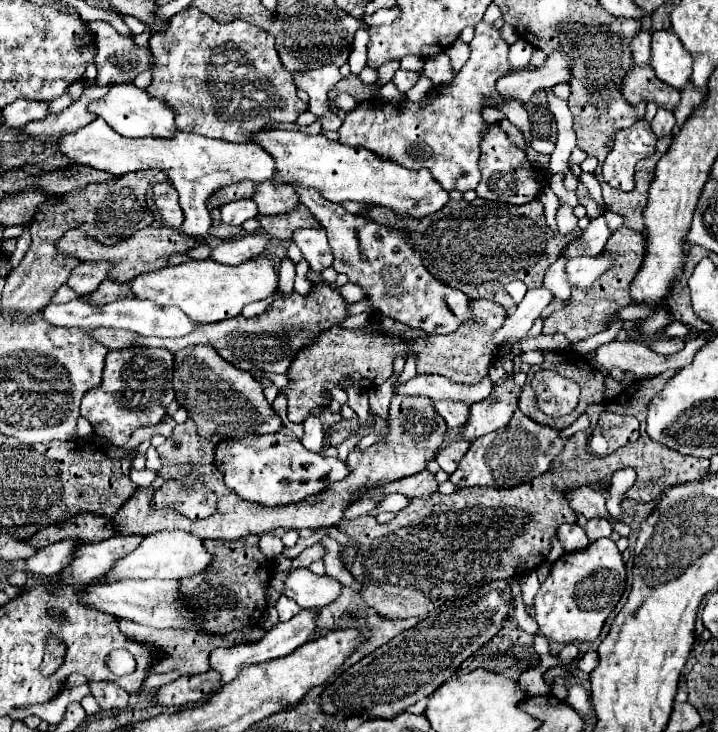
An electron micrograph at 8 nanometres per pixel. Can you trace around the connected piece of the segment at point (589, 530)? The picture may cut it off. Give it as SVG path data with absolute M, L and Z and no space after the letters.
M590 519L586 523L586 535L590 541L596 541L600 537L610 537L610 533L612 533L612 527L608 519Z

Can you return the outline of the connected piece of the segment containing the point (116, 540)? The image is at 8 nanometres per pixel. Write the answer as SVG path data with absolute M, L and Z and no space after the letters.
M116 535L98 543L86 543L76 551L76 559L60 571L56 579L72 585L90 585L100 579L116 559L132 553L142 539L142 535Z

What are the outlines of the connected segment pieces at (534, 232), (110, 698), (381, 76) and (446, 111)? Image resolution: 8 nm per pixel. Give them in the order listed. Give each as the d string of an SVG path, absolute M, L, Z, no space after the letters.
M480 197L472 203L464 199L450 201L442 211L426 215L424 219L404 219L404 215L384 211L384 207L362 211L362 215L368 215L376 223L406 231L412 245L422 253L426 269L438 281L464 291L470 299L496 301L508 315L516 311L516 303L506 293L504 285L512 279L520 279L530 289L542 287L546 269L558 259L562 249L580 235L580 229L572 235L552 233L546 225L544 205L538 199L526 205L504 205Z
M90 683L90 695L100 703L102 709L124 709L130 697L116 683Z
M393 60L384 63L378 68L378 80L376 85L382 86L392 80L395 72L400 68L400 61Z
M482 21L474 27L474 39L470 41L470 49L472 49L470 59L466 61L462 71L458 71L454 81L448 85L442 85L442 87L434 87L432 91L438 91L438 93L428 95L420 103L412 103L406 99L404 101L370 99L370 101L358 103L358 107L346 115L342 127L338 129L340 143L352 145L352 147L364 147L364 149L372 151L374 155L382 155L382 159L392 159L392 161L400 163L402 167L408 167L408 169L426 167L432 173L432 177L446 191L458 189L464 193L468 189L476 189L476 185L480 181L480 169L478 169L480 139L482 139L484 131L488 131L488 127L490 127L482 119L484 101L490 103L486 107L498 107L500 103L504 103L504 97L496 91L496 81L504 75L510 75L512 65L508 61L508 43L502 39L500 31L486 21Z

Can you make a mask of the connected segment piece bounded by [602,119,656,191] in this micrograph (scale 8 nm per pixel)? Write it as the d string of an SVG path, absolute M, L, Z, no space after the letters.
M646 119L636 121L628 129L618 129L614 147L602 165L606 183L622 191L634 189L634 167L640 159L650 157L656 147L656 135Z

